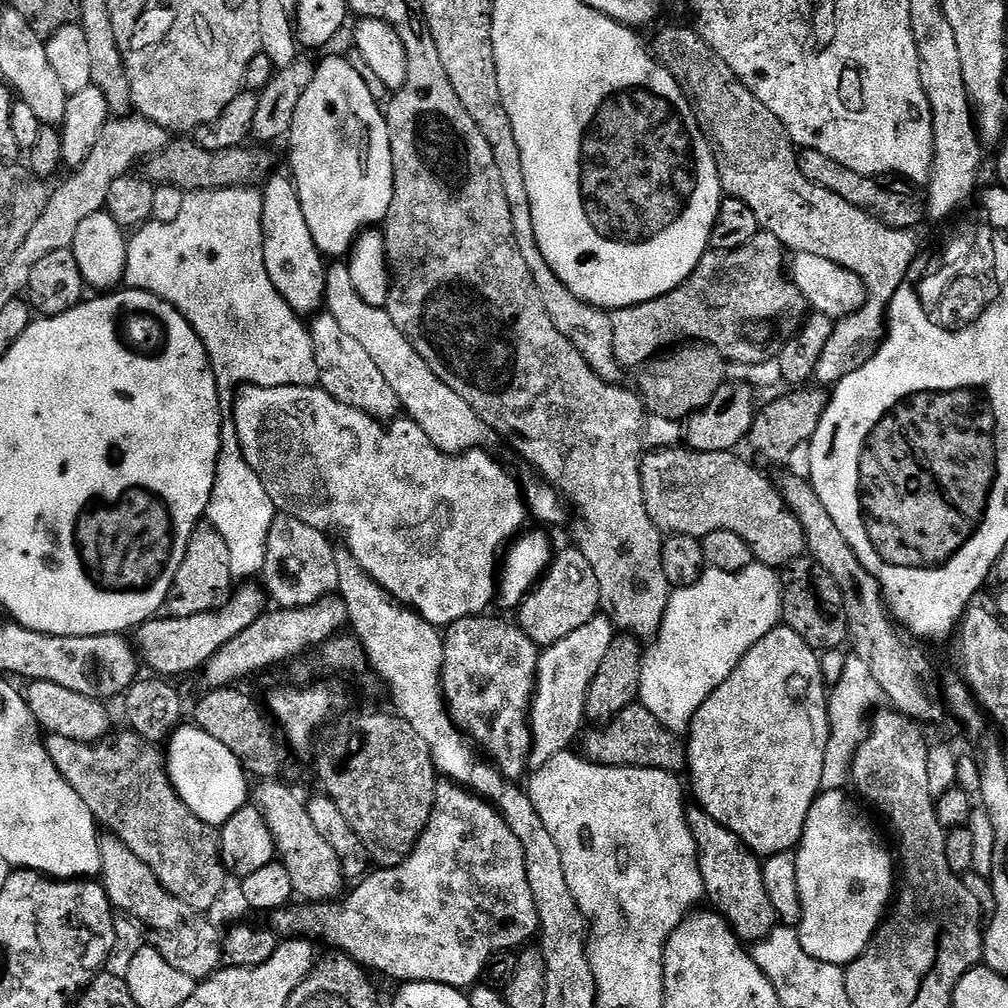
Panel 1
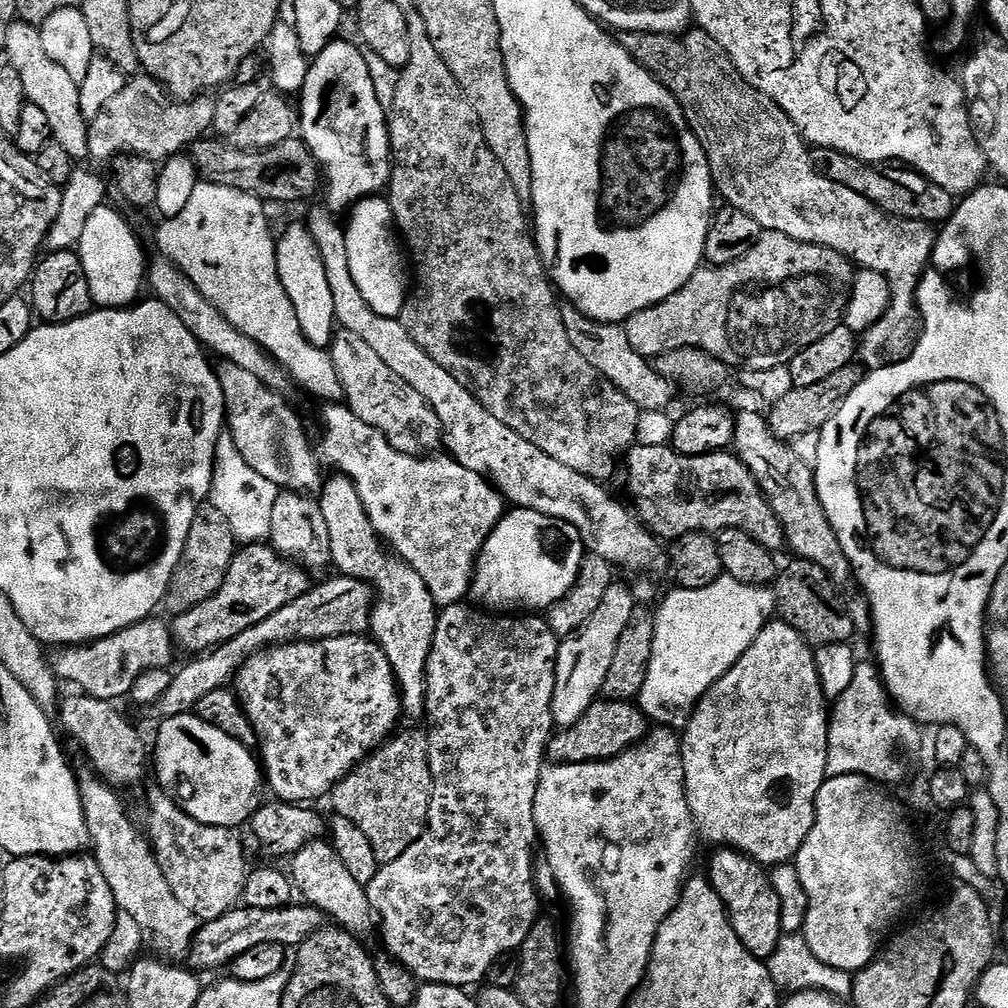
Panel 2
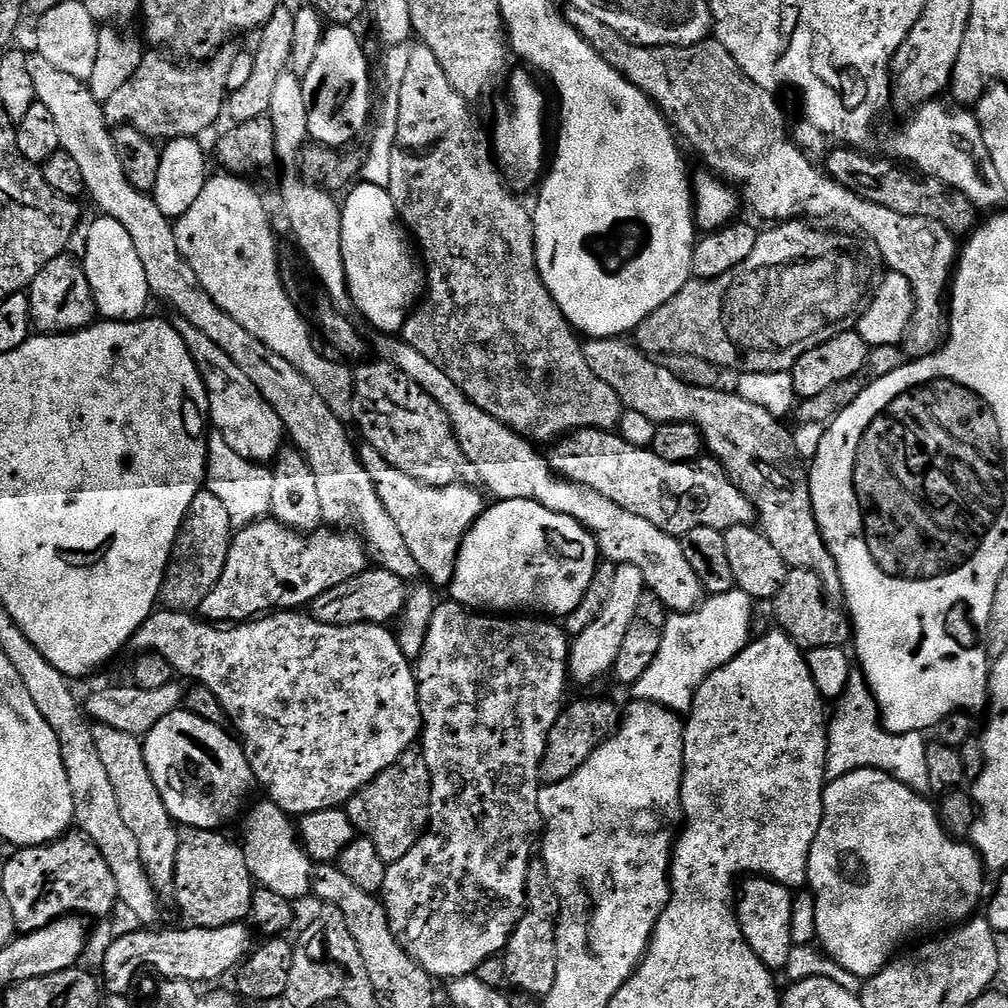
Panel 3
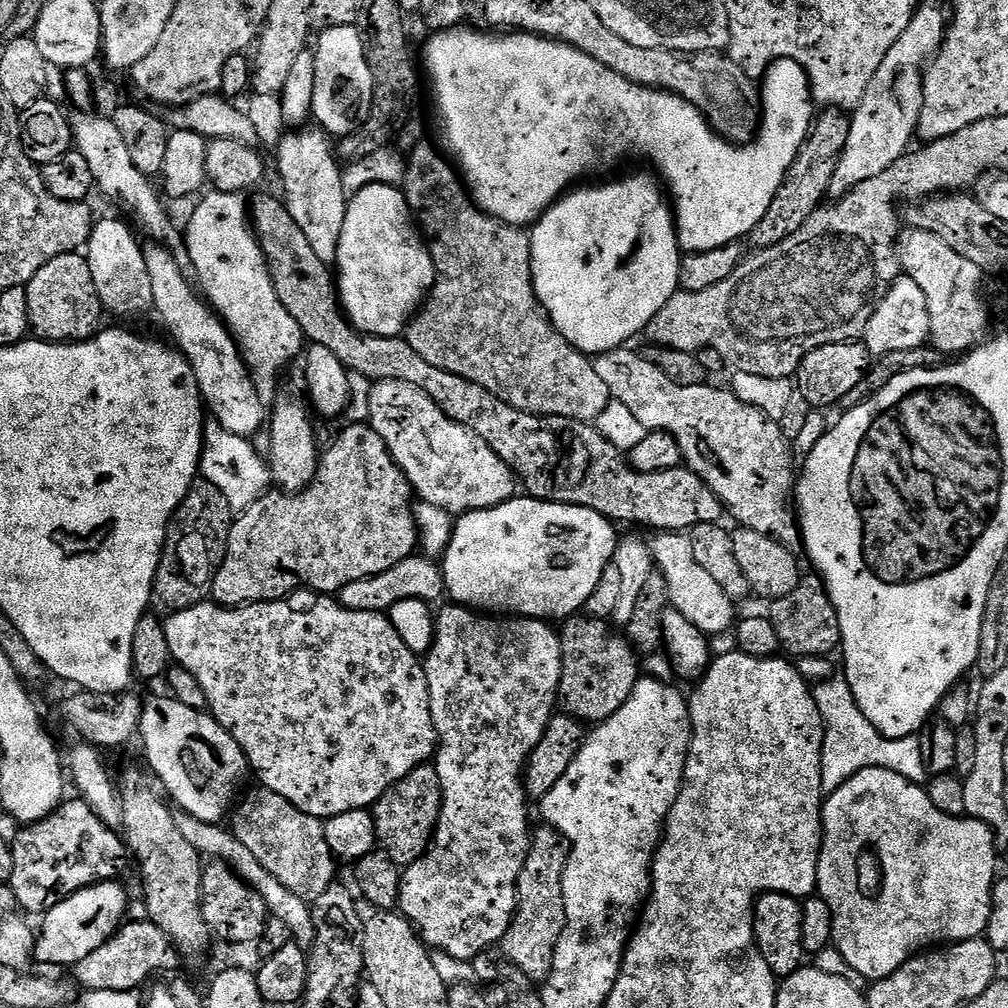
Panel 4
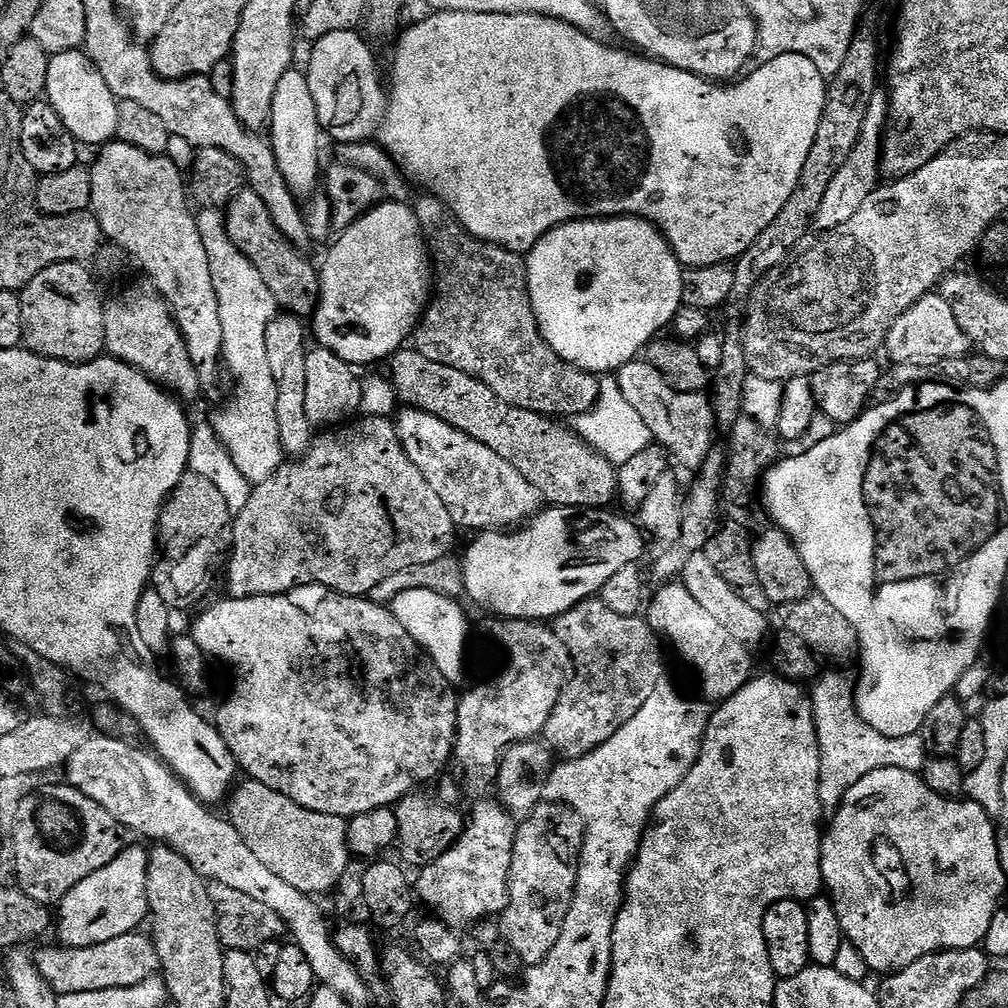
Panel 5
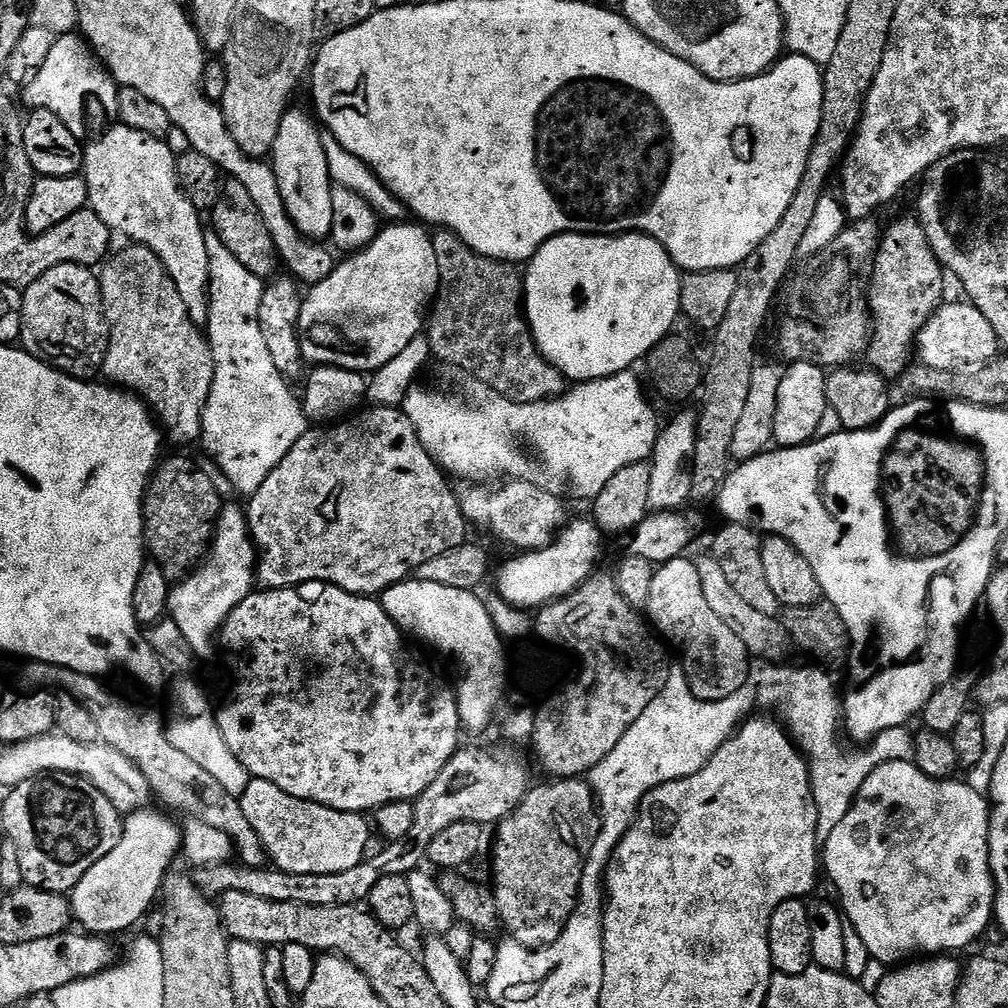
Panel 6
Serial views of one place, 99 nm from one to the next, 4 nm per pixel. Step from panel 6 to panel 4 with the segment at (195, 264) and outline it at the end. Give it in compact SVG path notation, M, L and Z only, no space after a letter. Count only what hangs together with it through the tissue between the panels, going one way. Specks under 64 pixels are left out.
M152 247L156 248L144 248L146 270L150 270L152 283L152 308L160 315L165 330L172 335L171 343L188 359L188 365L194 370L194 378L211 419L220 422L231 434L254 437L259 428L261 431L265 427L266 401L258 394L236 337L201 299L197 289L188 285L179 262L172 257L175 255L167 247Z

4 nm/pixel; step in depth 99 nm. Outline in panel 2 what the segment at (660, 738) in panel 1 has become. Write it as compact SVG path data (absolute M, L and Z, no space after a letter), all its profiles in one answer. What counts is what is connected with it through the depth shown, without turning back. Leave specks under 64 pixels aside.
M600 698L574 726L559 729L553 735L546 756L553 764L595 764L597 760L613 760L641 743L649 728L649 721L635 703Z

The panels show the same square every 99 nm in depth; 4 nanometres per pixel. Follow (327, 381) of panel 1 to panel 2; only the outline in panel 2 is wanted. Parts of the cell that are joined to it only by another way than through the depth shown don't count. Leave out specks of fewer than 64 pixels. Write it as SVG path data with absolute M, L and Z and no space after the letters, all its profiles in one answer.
M337 331L332 340L330 355L334 370L338 370L338 378L342 382L347 408L362 418L366 426L381 432L390 446L394 446L394 450L418 456L421 453L435 453L441 447L442 433L434 410L430 410L414 386L402 382L402 378L390 370L390 366L386 366L386 362L382 362L382 358L378 358L378 354L374 354L374 350L370 350L370 346L358 338L358 334Z

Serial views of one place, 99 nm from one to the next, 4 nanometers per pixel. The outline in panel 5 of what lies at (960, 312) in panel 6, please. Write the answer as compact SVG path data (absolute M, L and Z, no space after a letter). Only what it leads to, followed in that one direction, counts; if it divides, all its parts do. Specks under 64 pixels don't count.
M929 294L914 302L892 323L886 341L887 352L889 356L887 359L894 364L911 360L931 362L969 355L970 341L962 326L958 326L958 318L954 318L954 310L948 299L943 294Z

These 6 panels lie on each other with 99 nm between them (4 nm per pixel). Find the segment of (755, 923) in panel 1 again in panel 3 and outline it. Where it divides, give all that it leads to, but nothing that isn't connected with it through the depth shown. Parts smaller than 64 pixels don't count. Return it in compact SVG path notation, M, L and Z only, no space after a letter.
M749 875L738 888L736 917L750 950L758 954L761 962L773 970L787 969L794 947L790 934L790 918L794 918L793 889L767 876Z

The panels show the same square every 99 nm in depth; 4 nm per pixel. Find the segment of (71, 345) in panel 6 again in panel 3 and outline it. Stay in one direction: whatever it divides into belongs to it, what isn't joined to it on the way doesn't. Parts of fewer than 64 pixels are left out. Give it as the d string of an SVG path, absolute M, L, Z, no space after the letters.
M65 254L54 258L32 280L27 289L32 323L44 334L67 334L80 332L83 328L91 328L98 313L94 294L90 290L90 282L84 273L84 265L79 259L71 260Z

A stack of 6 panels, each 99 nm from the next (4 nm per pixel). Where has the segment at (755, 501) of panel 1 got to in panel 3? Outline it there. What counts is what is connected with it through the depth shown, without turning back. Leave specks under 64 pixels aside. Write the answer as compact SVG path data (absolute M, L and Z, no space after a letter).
M579 428L576 432L557 439L551 448L552 453L547 453L546 459L549 468L556 475L594 490L602 494L602 498L610 498L610 502L622 506L622 510L630 510L630 514L646 518L646 522L658 526L658 530L671 536L685 536L690 530L698 530L698 526L710 526L724 533L730 526L757 523L754 506L746 498L746 494L742 494L738 486L734 486L726 470L714 458L701 458L683 464L670 462L658 458L651 447L639 448L623 440L615 431L603 428Z

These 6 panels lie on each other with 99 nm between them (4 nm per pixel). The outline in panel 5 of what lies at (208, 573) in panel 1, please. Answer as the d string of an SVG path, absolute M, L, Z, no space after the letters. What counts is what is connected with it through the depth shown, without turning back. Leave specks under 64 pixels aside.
M185 472L160 512L158 559L153 563L150 581L151 587L166 598L169 608L179 610L198 603L200 596L192 592L196 588L192 580L202 579L208 568L216 572L225 567L230 552L233 519L218 487L200 474Z

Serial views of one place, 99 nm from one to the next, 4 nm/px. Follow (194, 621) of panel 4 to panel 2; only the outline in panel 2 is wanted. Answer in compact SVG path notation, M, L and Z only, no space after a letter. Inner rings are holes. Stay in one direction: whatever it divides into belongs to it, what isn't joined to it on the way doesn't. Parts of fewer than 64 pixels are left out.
M149 618L139 620L137 624L126 626L101 640L89 640L79 646L60 646L51 653L52 669L57 680L65 685L73 684L73 689L83 695L93 696L99 700L120 702L120 699L131 697L134 682L146 670L168 668L171 665L174 641L172 630L167 623ZM367 635L339 636L338 638L326 638L325 640L295 640L292 644L278 644L266 648L262 652L256 652L242 665L240 671L234 677L234 692L239 697L244 712L248 715L256 732L258 741L258 756L262 761L262 775L270 792L273 792L277 801L285 804L307 805L316 802L319 796L327 797L332 787L352 769L356 768L364 757L372 755L385 740L389 739L397 731L396 723L402 720L402 709L400 706L400 688L394 678L394 670L386 658L384 651L377 646L376 641Z

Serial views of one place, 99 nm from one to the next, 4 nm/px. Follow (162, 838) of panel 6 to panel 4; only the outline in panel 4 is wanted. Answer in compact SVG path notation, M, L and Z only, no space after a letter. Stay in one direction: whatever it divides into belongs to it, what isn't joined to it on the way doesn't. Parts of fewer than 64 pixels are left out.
M120 882L92 884L89 888L78 890L67 896L58 906L43 913L44 925L38 928L36 938L35 963L68 964L74 966L86 958L86 954L94 954L98 946L112 939L125 923L124 911L128 908L128 896Z

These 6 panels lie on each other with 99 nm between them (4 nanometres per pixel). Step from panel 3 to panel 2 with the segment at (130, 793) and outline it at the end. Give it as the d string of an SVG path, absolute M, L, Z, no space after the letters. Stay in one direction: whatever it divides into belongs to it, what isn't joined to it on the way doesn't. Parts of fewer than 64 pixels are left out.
M72 694L59 705L60 720L66 731L76 736L92 762L91 767L109 784L117 789L140 784L144 780L144 767L150 764L150 748L144 745L140 732L119 712L110 700L99 700L93 696Z

